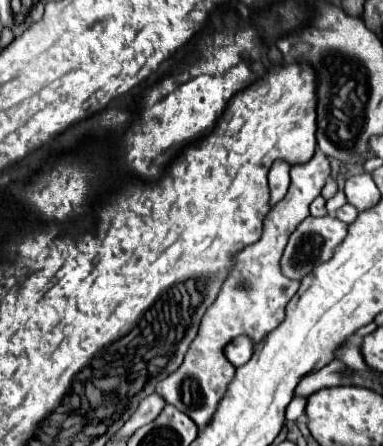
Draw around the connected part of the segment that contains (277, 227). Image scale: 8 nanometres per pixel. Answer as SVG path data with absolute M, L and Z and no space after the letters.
M319 149L315 151L309 163L291 167L289 191L275 207L271 207L269 215L265 217L261 239L245 247L241 253L237 253L233 271L223 283L219 297L201 319L197 337L191 341L183 363L167 379L157 383L157 393L167 403L189 415L199 429L203 429L211 421L219 401L227 391L229 381L235 377L235 367L247 363L253 355L255 343L260 343L267 333L271 333L283 321L285 307L289 299L297 293L299 283L281 275L279 259L283 255L289 235L305 217L309 217L309 205L315 197L321 195L321 189L329 175L331 175L329 159Z

